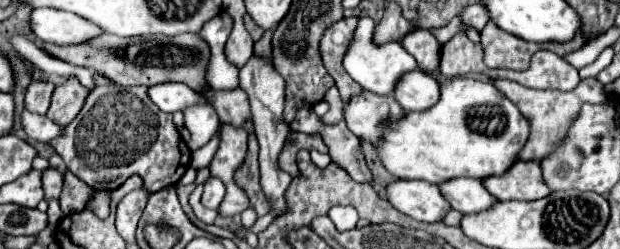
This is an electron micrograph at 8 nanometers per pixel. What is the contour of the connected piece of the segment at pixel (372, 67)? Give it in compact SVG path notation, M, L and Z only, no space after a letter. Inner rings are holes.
M363 16L359 20L359 26L355 30L355 36L353 36L353 42L345 54L345 60L343 60L343 66L347 70L347 74L361 84L363 90L369 90L373 94L379 94L379 96L387 96L387 94L393 94L397 82L401 80L403 74L411 72L417 68L417 62L415 58L399 44L399 42L389 42L389 44L381 44L381 46L375 46L371 42L373 38L373 28L375 28L375 20L369 18L369 16Z

